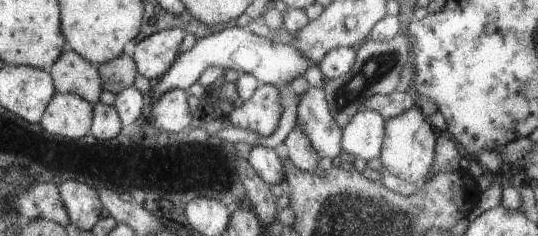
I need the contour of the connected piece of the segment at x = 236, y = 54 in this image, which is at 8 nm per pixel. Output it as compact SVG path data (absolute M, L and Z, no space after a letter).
M231 27L216 34L199 38L193 49L179 53L175 63L168 69L168 72L161 76L161 80L151 90L151 95L155 99L161 94L172 89L188 90L192 84L199 80L205 68L217 66L223 69L233 68L241 74L254 76L262 84L286 87L292 80L304 73L313 62L303 55L297 48L284 43L274 43L266 37L255 35L253 32L242 27Z

